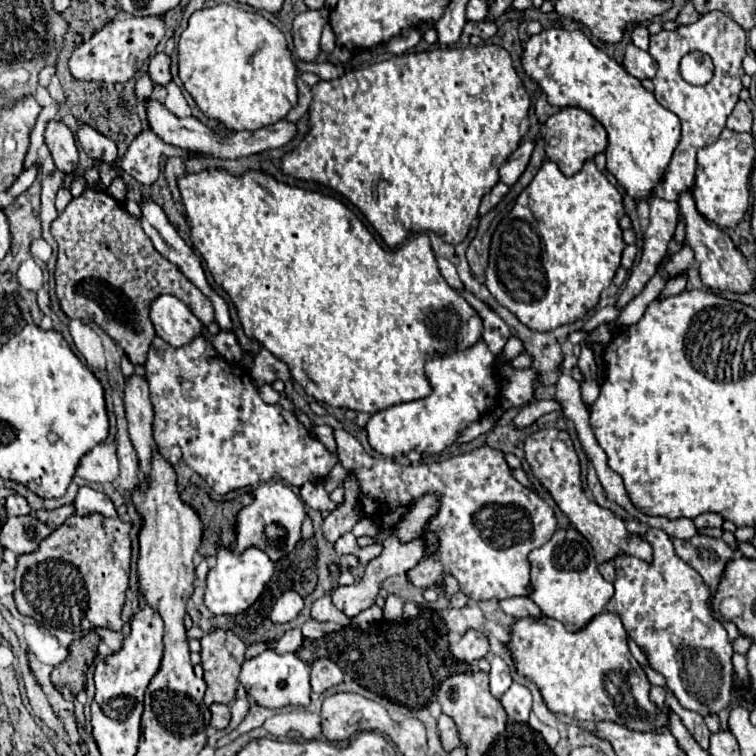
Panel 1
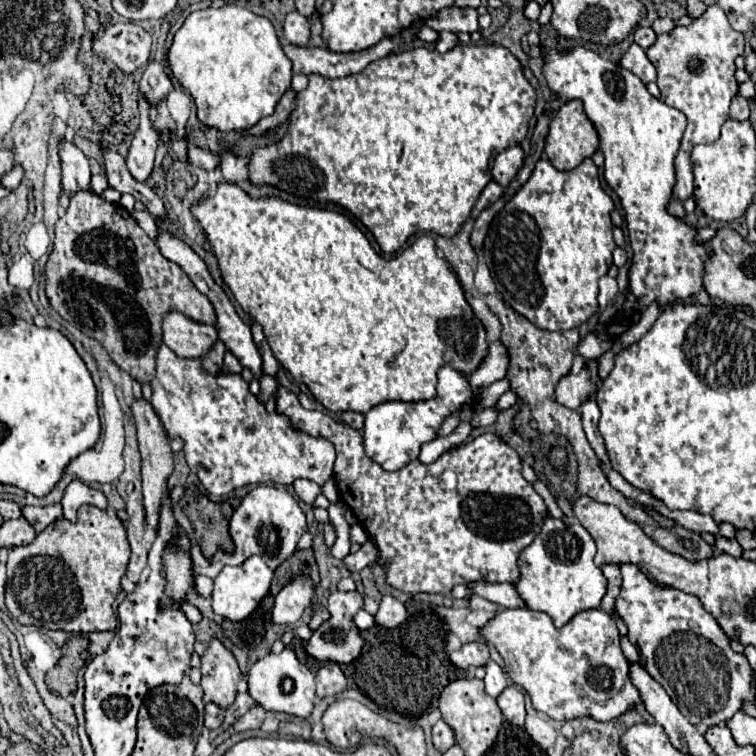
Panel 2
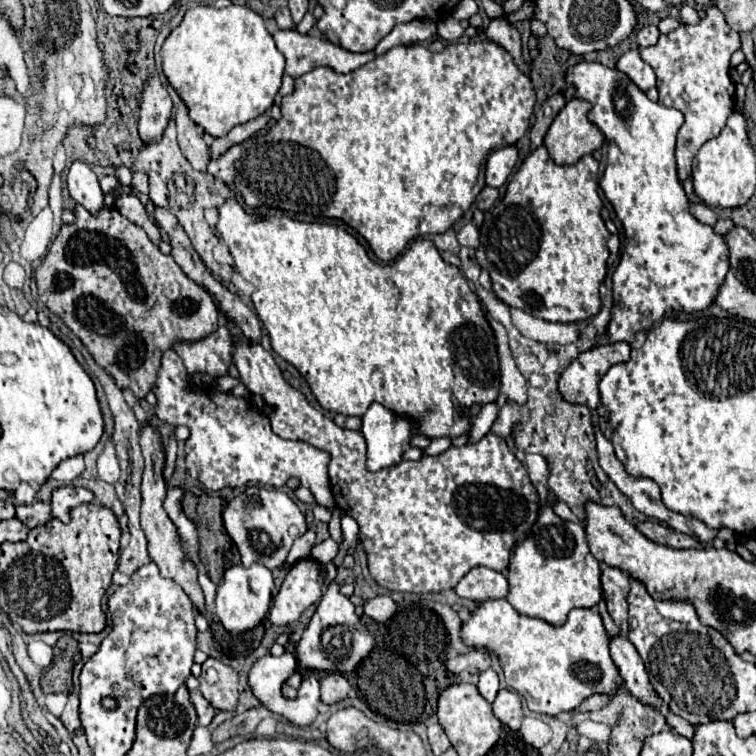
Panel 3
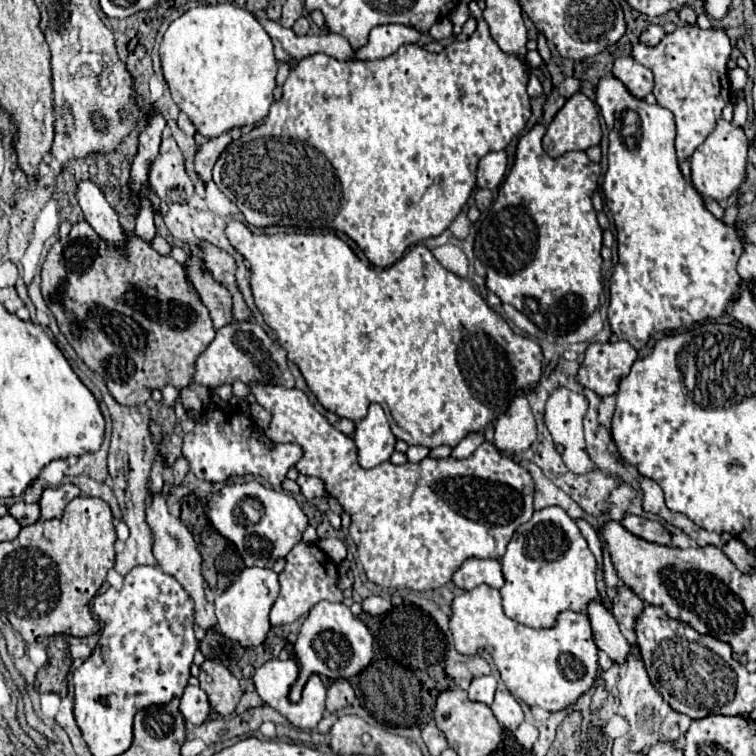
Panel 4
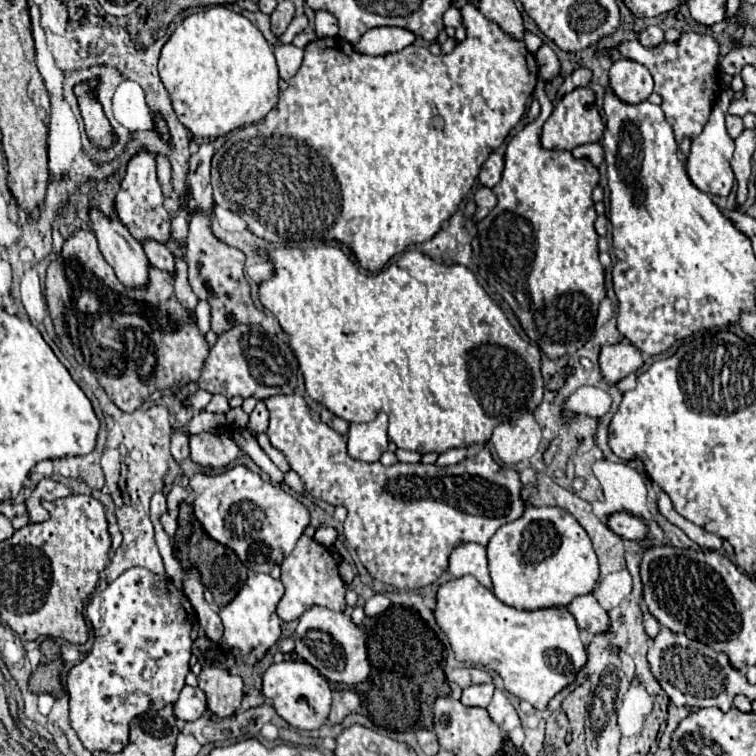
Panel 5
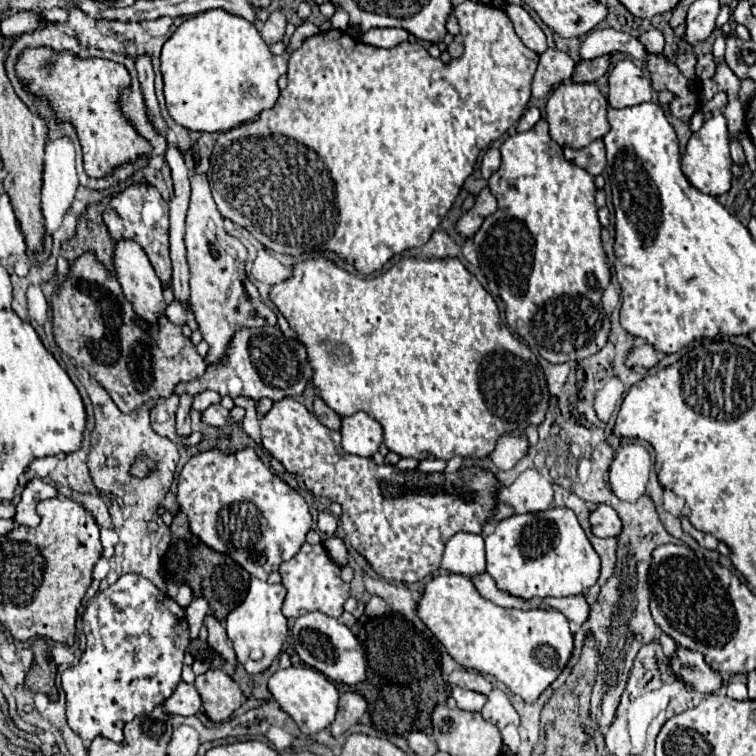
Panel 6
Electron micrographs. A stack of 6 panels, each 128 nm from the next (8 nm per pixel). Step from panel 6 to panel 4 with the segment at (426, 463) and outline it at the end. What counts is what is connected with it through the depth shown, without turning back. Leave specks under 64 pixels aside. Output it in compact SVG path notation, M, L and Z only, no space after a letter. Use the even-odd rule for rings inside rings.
M480 432L466 436L458 446L452 448L452 458L456 458L456 460L468 458L468 456L470 456L482 442L484 442L484 434L480 434Z

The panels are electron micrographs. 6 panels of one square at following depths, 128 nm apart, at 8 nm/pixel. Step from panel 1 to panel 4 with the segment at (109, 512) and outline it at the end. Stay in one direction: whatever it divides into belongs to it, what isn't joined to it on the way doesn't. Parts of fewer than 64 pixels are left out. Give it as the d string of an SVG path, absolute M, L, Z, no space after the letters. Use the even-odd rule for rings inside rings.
M66 482L60 484L56 488L44 488L44 492L40 494L38 506L40 506L40 520L50 520L56 516L62 516L64 506L74 500L76 496L80 496L80 488Z

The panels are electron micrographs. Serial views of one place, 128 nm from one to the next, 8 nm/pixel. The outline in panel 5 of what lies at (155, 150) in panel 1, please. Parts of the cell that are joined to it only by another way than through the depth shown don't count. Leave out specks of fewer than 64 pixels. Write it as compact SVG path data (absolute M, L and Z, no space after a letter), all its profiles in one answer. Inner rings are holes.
M472 4L462 6L462 18L466 28L466 40L460 42L454 48L454 52L446 56L444 54L432 56L430 50L424 50L424 46L416 46L416 44L410 44L404 50L394 54L368 56L368 54L356 52L352 44L348 44L340 36L318 38L310 42L304 48L304 60L300 70L296 72L296 76L288 80L290 86L284 92L280 92L278 104L274 110L266 114L264 124L260 120L256 124L244 126L232 132L230 138L220 148L216 148L212 158L214 202L222 208L236 212L258 238L272 244L290 244L292 240L306 242L312 238L320 242L330 242L330 240L342 242L354 252L358 264L370 272L380 272L390 258L394 258L396 254L402 254L408 246L430 240L442 228L442 222L448 220L458 210L458 204L476 182L480 166L490 156L490 152L498 148L506 140L510 130L520 122L520 118L526 113L528 99L538 82L536 58L526 50L524 40L516 40L504 30L500 30L496 22L488 20Z

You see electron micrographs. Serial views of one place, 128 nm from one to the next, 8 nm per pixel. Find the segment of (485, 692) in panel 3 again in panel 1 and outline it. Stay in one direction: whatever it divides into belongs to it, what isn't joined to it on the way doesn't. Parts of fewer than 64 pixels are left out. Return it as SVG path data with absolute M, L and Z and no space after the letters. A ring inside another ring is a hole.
M498 656L492 658L490 662L490 692L500 698L512 684L512 678L510 678L510 668L506 666L506 662Z

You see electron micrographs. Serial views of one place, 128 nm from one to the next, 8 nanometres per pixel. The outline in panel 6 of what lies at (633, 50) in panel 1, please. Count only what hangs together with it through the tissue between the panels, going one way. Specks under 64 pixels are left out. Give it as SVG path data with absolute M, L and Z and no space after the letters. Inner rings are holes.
M620 60L610 72L608 104L612 108L626 108L652 100L652 84L632 60Z

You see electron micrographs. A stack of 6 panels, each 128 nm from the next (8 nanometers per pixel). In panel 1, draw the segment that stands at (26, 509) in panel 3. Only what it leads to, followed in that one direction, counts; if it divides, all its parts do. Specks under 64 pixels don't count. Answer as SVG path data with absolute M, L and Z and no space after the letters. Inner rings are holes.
M72 504L70 506L60 506L60 508L56 508L56 510L38 510L36 512L36 518L40 520L40 522L44 522L50 530L54 530L54 528L58 528L68 516L72 516L74 514L74 508L72 508Z

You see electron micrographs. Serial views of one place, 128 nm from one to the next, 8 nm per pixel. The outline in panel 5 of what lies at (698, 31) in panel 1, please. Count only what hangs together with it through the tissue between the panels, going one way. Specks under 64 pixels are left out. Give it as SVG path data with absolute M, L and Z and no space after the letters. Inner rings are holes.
M686 32L676 44L664 42L654 48L644 48L638 40L626 40L618 44L618 52L650 70L654 78L654 92L662 96L662 110L668 124L674 128L676 140L682 142L686 136L696 138L712 112L716 94L722 90L718 70L718 42L706 34Z

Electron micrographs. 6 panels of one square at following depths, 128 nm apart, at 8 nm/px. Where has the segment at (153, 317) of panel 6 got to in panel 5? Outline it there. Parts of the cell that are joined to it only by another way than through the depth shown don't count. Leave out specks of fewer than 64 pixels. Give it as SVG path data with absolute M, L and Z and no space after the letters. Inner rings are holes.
M92 208L90 218L100 244L100 252L114 268L118 280L126 288L146 288L150 264L142 244L114 216L106 218Z

